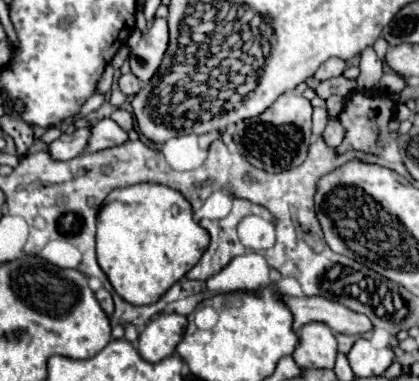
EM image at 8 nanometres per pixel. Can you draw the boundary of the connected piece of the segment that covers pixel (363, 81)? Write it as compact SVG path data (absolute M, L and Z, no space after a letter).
M366 47L360 53L360 75L358 75L358 91L376 91L380 89L382 77L382 59L374 53L372 47Z

